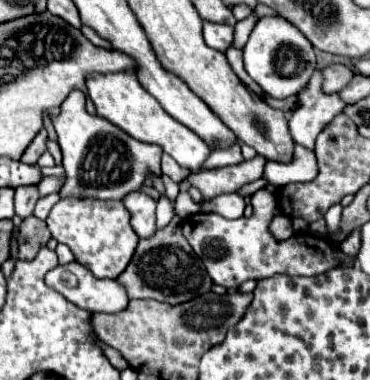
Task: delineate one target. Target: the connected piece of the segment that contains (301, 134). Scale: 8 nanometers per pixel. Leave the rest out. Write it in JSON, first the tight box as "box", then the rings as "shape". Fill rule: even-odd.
{"box":[288,70,346,150],"shape":[[[316,70],[308,86],[298,92],[298,108],[292,112],[288,122],[294,142],[312,150],[324,124],[332,122],[344,110],[344,106],[346,102],[342,102],[336,92],[326,94],[322,90],[322,70]]]}

